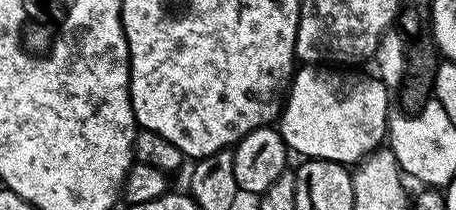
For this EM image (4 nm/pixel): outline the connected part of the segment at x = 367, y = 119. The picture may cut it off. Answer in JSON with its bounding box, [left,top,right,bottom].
[279,63,391,163]

